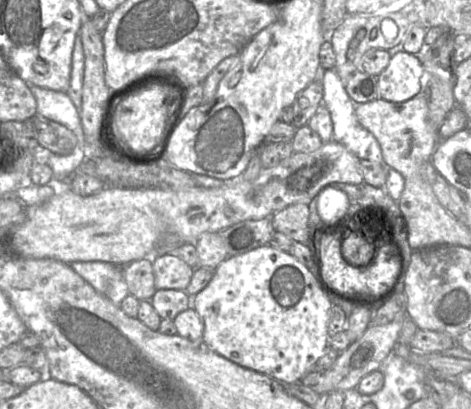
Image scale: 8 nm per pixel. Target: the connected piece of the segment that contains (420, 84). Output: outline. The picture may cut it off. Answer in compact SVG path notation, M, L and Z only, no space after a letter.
M404 50L395 53L378 76L378 91L379 99L396 103L426 91L426 72L417 56Z

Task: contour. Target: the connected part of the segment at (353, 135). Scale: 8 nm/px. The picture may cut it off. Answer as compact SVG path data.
M334 68L325 70L322 85L323 85L323 104L329 110L333 123L332 139L338 143L343 144L349 151L355 154L360 160L367 160L377 164L384 164L381 147L377 139L374 137L374 135L371 132L363 128L357 120L355 114L355 106L356 104L361 104L361 103L355 103L350 99L347 92L345 91L341 79L339 78Z

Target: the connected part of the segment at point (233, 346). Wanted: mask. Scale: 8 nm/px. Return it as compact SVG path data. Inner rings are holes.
M270 244L237 256L228 256L215 269L208 285L190 297L192 308L203 322L202 342L210 350L283 385L301 381L315 368L329 345L328 324L332 301L322 291L313 272L289 253Z

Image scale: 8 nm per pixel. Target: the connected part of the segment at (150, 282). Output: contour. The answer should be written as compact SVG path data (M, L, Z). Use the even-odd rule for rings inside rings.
M152 258L135 260L123 268L129 294L139 300L151 300L157 291Z

